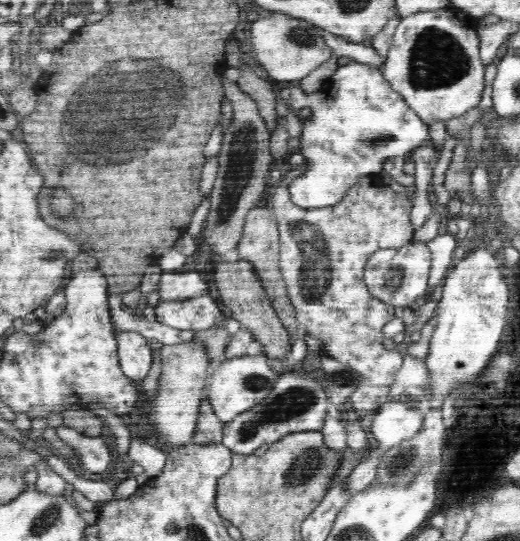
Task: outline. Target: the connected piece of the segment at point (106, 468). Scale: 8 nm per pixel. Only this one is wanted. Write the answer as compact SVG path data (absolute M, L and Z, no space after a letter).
M64 424L58 425L56 432L76 452L82 468L94 474L106 474L113 470L110 466L110 450L101 435L88 437Z

